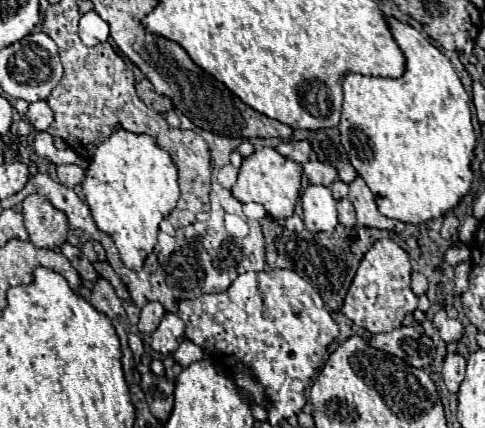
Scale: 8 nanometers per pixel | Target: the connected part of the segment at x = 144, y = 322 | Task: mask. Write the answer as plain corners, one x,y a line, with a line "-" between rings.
157,301
147,303
141,309
141,319
139,319
139,325
137,325
139,331
145,333
145,335
151,335
157,329
159,321
163,319
163,315
165,315
165,307
161,303
157,303

